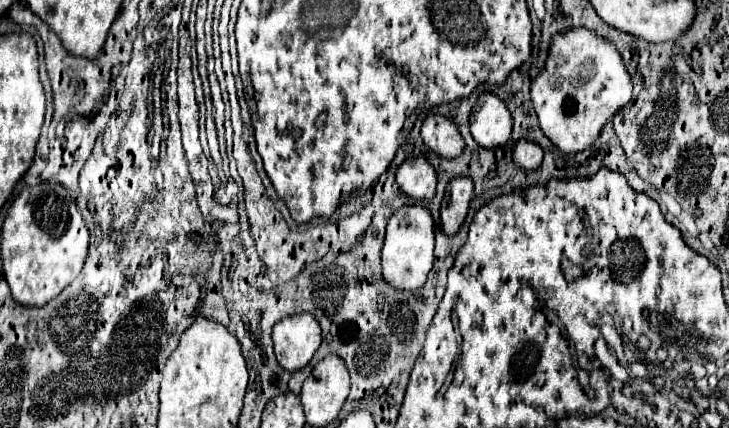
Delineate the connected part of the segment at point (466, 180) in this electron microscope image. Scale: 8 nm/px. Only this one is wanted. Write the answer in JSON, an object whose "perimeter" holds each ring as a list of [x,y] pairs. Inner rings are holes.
{"perimeter":[[[455,176],[447,184],[447,192],[441,202],[441,228],[445,234],[453,236],[461,228],[469,202],[473,196],[473,180],[469,176]]]}

